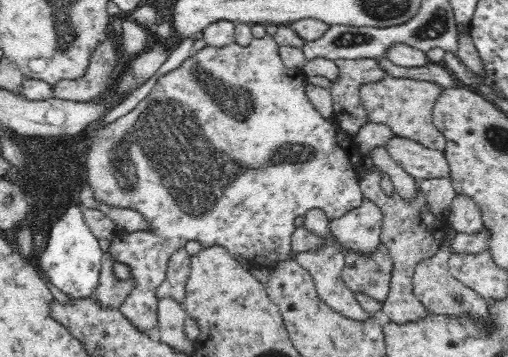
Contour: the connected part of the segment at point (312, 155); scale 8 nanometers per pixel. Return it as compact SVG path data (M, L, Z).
M271 35L254 39L251 41L251 45L247 47L233 42L228 46L223 46L223 48L211 46L203 48L197 51L193 57L185 60L173 72L161 76L153 90L148 94L149 96L141 100L141 103L135 109L114 122L98 126L95 130L95 137L91 140L91 146L89 146L89 152L87 152L87 180L89 180L89 186L94 197L119 209L139 211L143 215L143 219L149 223L149 230L128 232L119 229L115 238L111 240L108 250L117 262L123 262L123 264L131 267L131 279L134 282L133 291L118 306L118 310L143 333L154 335L158 312L155 290L165 280L170 256L177 249L183 248L186 242L196 240L203 247L221 245L231 255L239 255L241 258L245 258L245 265L272 268L283 261L296 258L296 254L291 252L291 237L296 229L293 223L297 216L303 216L303 214L307 214L307 211L319 208L325 212L327 218L331 221L343 216L347 210L357 208L362 203L364 194L358 183L359 177L365 170L361 167L363 155L359 152L353 135L341 130L337 122L325 119L313 107L305 92L307 77L301 71L286 68L282 64L279 48Z

